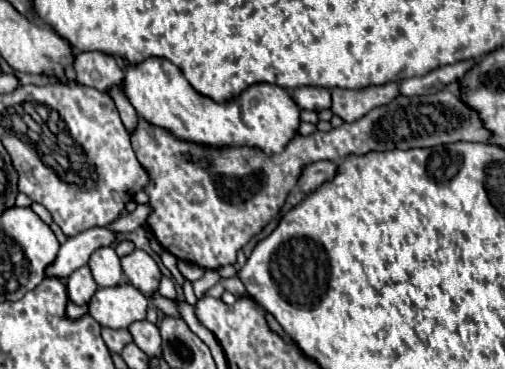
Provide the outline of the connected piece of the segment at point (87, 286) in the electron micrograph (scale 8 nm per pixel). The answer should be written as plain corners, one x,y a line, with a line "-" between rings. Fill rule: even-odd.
79,267
69,275
67,281
67,295
73,305
85,305
89,297
93,295
93,289
97,289
97,283
93,281
93,275
89,273
89,267

